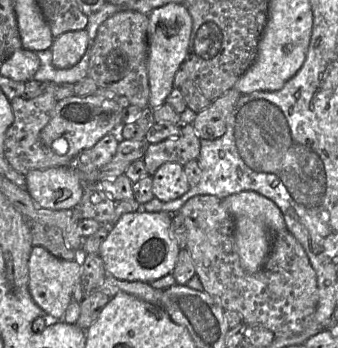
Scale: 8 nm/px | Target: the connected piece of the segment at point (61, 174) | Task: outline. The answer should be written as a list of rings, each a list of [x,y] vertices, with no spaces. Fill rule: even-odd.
[[[70,165],[30,170],[25,179],[33,200],[50,210],[74,208],[84,193],[84,183]]]

